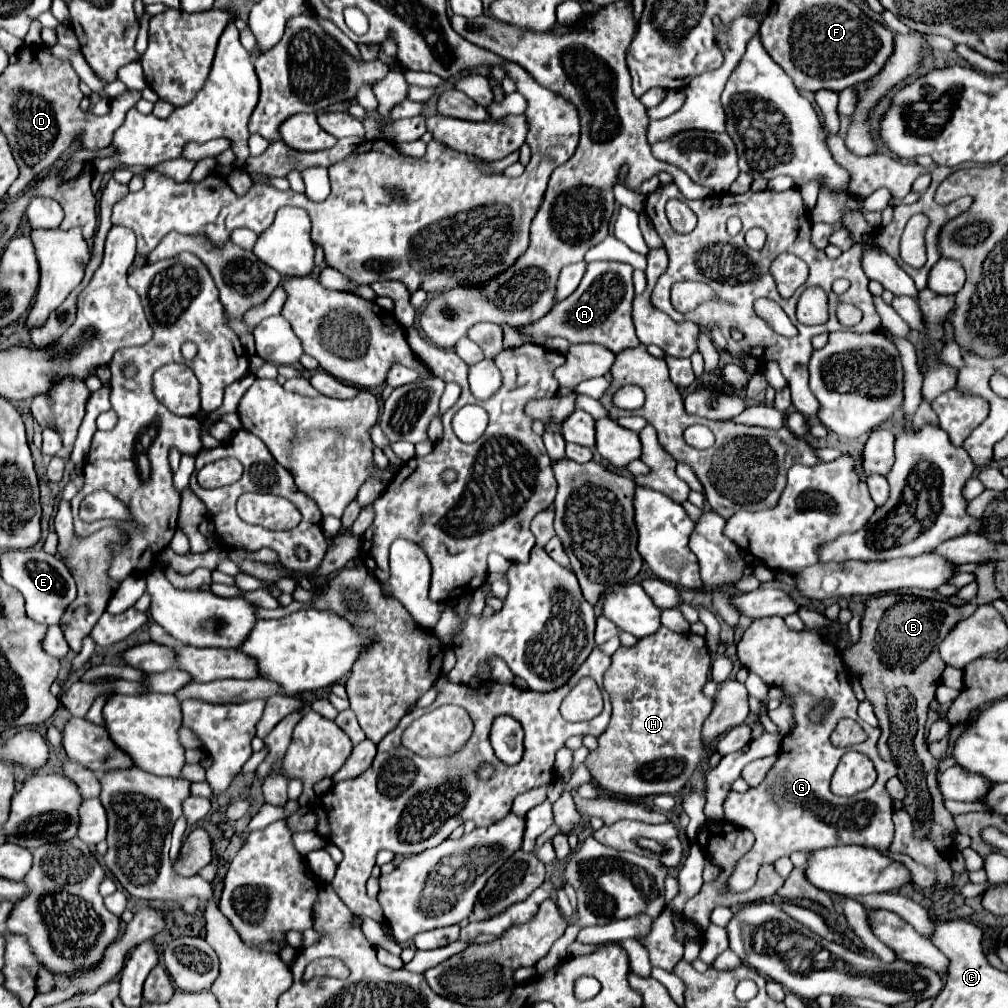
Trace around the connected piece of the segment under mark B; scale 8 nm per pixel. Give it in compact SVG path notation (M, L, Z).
M984 562L980 566L980 578L978 578L978 596L962 606L954 606L948 602L940 600L930 600L922 596L912 596L912 594L882 594L876 598L870 598L864 602L864 618L862 618L862 634L858 644L846 646L842 652L844 664L848 666L852 676L860 678L860 684L866 692L866 698L874 706L874 714L880 722L880 740L878 740L878 752L884 760L890 762L890 756L894 764L898 766L898 778L904 782L908 790L908 798L904 800L904 808L908 814L912 814L914 824L916 824L916 838L930 838L938 852L946 852L948 846L952 844L956 836L956 826L952 814L944 808L944 798L940 794L940 786L936 786L936 774L938 774L938 760L928 752L928 746L924 742L924 726L926 726L926 714L928 714L928 704L934 700L934 692L940 684L940 676L944 670L944 662L938 656L938 646L944 640L944 636L964 618L968 618L978 606L982 604L992 604L994 600L1000 600L1002 594L996 590L994 582L994 562Z

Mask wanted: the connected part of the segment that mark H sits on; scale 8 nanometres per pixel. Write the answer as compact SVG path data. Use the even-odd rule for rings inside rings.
M664 626L656 634L638 640L634 646L620 646L614 652L612 664L604 674L604 688L612 702L612 718L598 738L598 748L586 758L586 766L602 790L634 798L684 790L700 762L710 756L710 746L702 740L702 724L714 708L714 700L702 692L710 676L710 666L712 658L702 636L692 632L676 634Z

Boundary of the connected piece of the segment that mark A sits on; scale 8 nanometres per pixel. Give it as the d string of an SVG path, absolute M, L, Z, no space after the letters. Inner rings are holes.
M590 262L586 276L582 278L576 292L568 298L560 300L540 322L532 322L532 326L524 326L524 330L512 330L512 326L502 326L504 330L504 348L514 350L526 342L540 344L544 338L566 338L572 344L600 344L610 348L614 324L622 324L622 350L634 348L640 344L634 322L632 322L632 300L634 300L634 286L632 286L632 266L618 264L618 262Z

